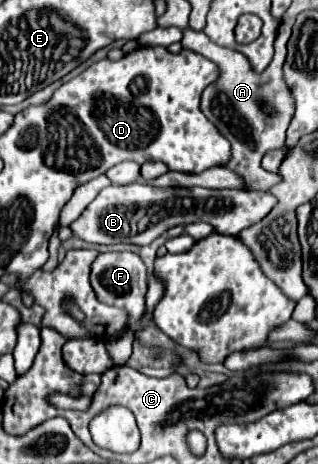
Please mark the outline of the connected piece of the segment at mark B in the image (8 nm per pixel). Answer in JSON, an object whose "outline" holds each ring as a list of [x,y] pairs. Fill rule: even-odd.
{"outline":[[[146,183],[108,185],[70,225],[72,233],[88,243],[136,243],[150,245],[174,225],[206,221],[222,235],[238,235],[242,229],[262,221],[276,205],[276,197],[264,191],[246,189],[204,189],[204,187],[152,187]]]}

